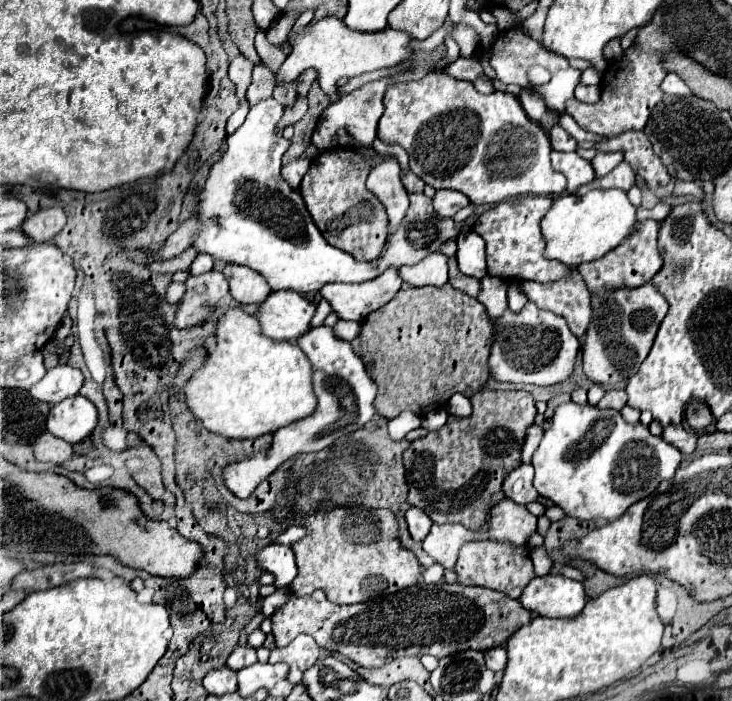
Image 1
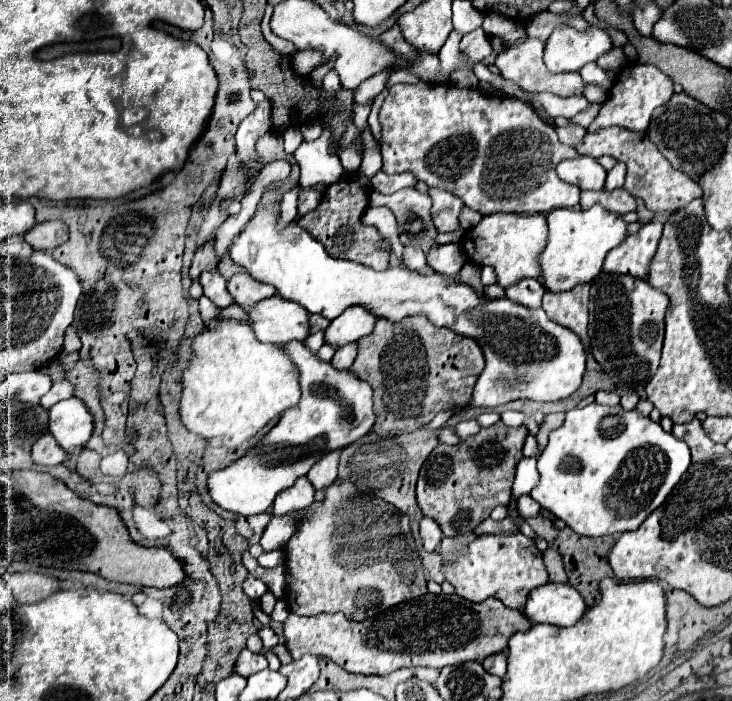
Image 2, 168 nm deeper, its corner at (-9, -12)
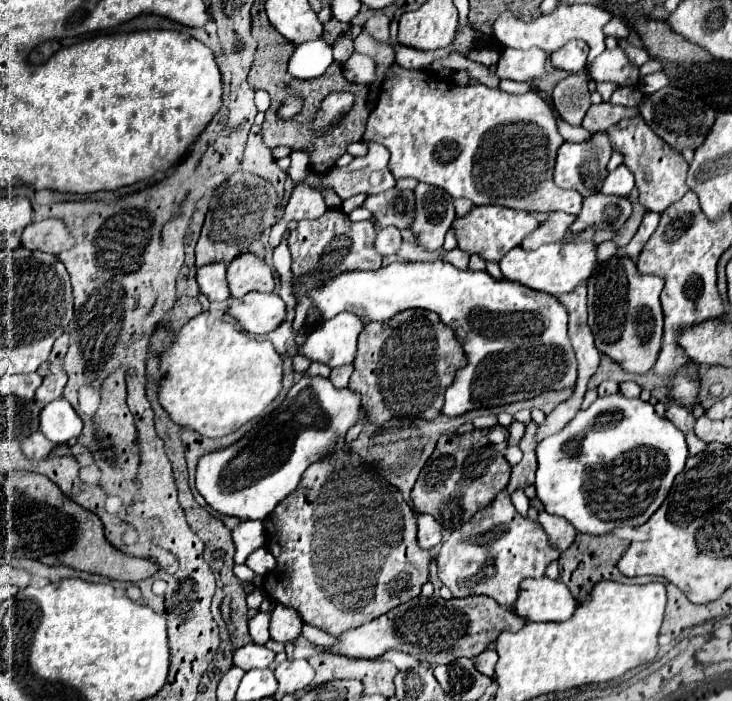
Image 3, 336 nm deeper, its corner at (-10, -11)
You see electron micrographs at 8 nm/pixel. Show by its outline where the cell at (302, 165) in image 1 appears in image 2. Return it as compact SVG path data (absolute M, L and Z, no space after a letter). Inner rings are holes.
M303 188L301 190L301 196L299 196L299 208L297 208L297 216L305 216L307 212L315 210L321 202L321 194L317 190L311 190L311 188Z

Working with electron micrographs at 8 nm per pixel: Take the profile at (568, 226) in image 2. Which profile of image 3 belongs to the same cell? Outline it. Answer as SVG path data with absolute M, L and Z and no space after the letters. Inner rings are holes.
M588 227L580 233L564 235L562 239L552 241L536 251L522 251L522 247L516 247L500 261L500 271L502 271L504 279L522 283L536 291L544 291L550 295L570 293L570 291L574 291L576 285L586 283L590 273L598 267L596 243L594 243L596 233L598 233L598 227Z

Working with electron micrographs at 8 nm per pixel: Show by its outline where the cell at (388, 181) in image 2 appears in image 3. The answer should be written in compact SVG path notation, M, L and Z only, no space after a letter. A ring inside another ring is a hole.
M368 143L368 153L358 157L348 167L336 167L322 177L324 185L330 185L340 199L348 199L356 193L382 193L394 187L394 177L388 171L386 149L378 143Z

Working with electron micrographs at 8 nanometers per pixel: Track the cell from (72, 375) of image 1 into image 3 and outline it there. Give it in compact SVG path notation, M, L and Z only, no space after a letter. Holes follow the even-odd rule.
M58 371L58 373L50 373L44 377L44 383L40 385L40 389L36 391L36 401L40 403L50 403L62 397L62 391L66 387L66 373Z

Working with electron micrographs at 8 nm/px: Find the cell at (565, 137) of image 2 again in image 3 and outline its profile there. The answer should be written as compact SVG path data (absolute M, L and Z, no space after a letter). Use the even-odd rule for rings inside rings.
M570 75L562 79L554 87L552 105L560 119L570 125L580 125L590 107L588 75Z

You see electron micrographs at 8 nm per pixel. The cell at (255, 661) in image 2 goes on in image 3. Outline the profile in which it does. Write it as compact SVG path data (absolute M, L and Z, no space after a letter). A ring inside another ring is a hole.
M248 643L234 653L234 665L244 671L266 669L272 661L274 661L274 653L268 651L264 645L256 645L256 643Z

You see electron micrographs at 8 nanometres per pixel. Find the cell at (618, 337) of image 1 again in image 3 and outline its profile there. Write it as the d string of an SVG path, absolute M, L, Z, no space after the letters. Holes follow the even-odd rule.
M620 255L604 261L588 279L588 323L600 353L616 361L626 373L648 373L662 345L660 293L664 279L642 275L632 259Z

